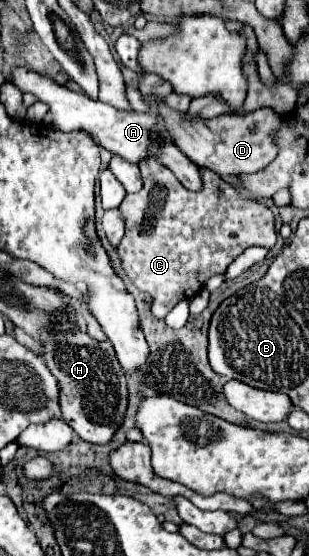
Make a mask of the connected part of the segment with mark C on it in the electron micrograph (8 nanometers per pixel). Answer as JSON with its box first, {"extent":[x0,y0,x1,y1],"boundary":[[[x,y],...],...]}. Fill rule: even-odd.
{"extent":[117,158,275,318],"boundary":[[[155,158],[141,162],[139,168],[145,186],[137,194],[127,194],[119,206],[127,228],[117,250],[133,284],[153,296],[151,310],[157,318],[165,318],[179,300],[195,296],[209,276],[225,272],[247,248],[275,246],[273,212],[257,200],[243,198],[211,170],[203,168],[203,190],[189,194],[175,174]]]}

